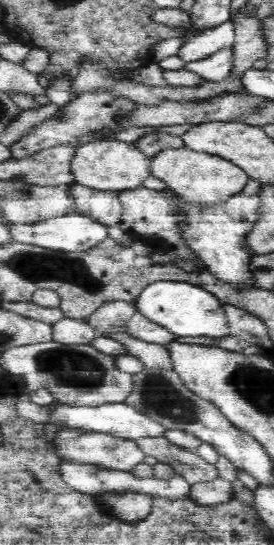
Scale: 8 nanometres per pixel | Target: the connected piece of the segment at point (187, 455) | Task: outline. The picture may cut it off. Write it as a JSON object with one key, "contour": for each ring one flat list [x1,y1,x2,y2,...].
{"contour":[[165,436,144,442,143,450,155,455,158,461,172,466,192,485,198,482,208,482,219,476,215,464,200,456,197,451,170,444]]}

